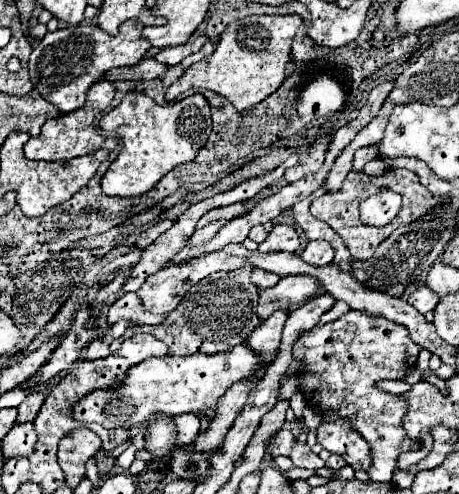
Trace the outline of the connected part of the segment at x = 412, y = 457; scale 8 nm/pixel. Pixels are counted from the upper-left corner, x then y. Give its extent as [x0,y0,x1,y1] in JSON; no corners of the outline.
[397,434,433,470]

